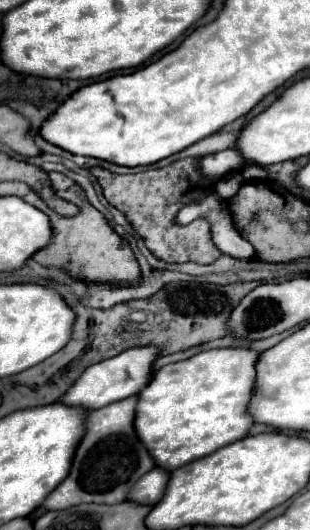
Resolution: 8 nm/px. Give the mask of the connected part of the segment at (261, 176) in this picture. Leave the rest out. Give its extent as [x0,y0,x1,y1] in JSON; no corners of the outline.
[242,165,269,181]

